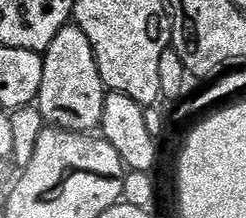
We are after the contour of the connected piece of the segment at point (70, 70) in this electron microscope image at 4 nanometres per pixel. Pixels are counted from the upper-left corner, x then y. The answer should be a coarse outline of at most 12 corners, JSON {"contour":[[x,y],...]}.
{"contour":[[79,25],[64,26],[42,62],[43,122],[90,133],[108,90]]}

